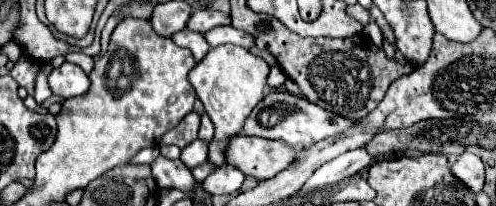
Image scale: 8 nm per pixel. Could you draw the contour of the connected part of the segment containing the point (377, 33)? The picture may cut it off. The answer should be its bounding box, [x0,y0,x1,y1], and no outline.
[363,18,383,48]

